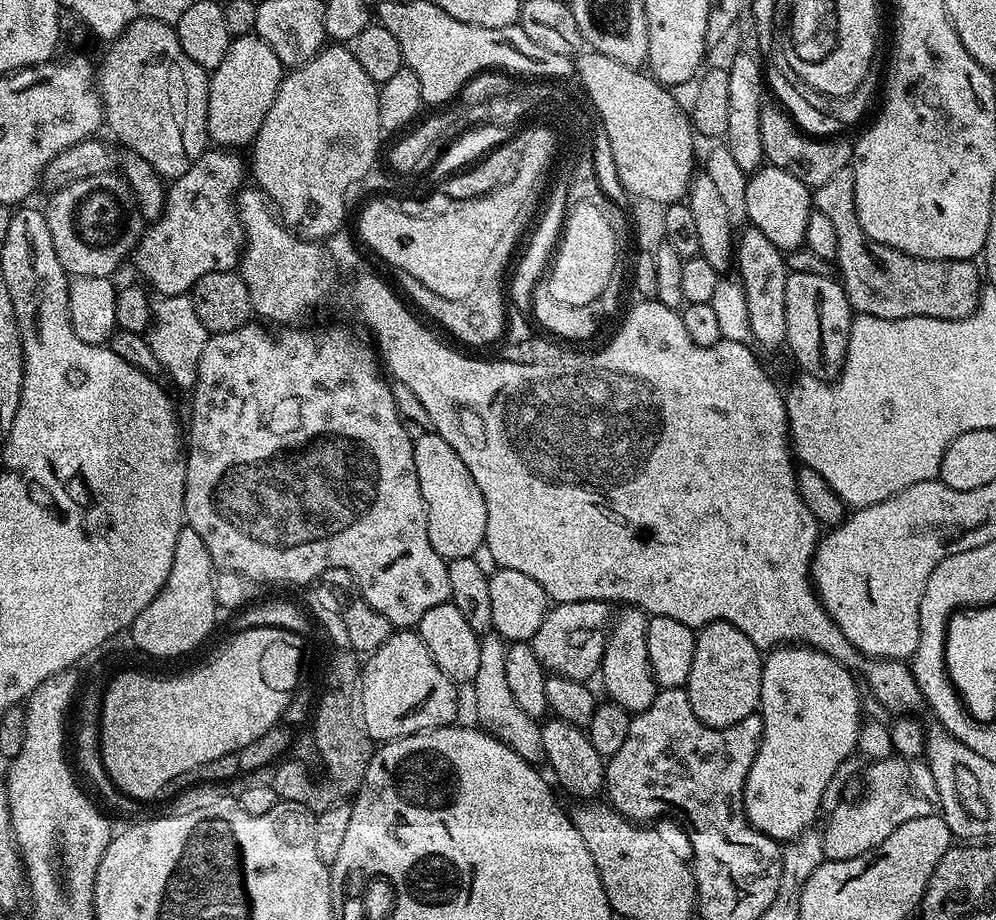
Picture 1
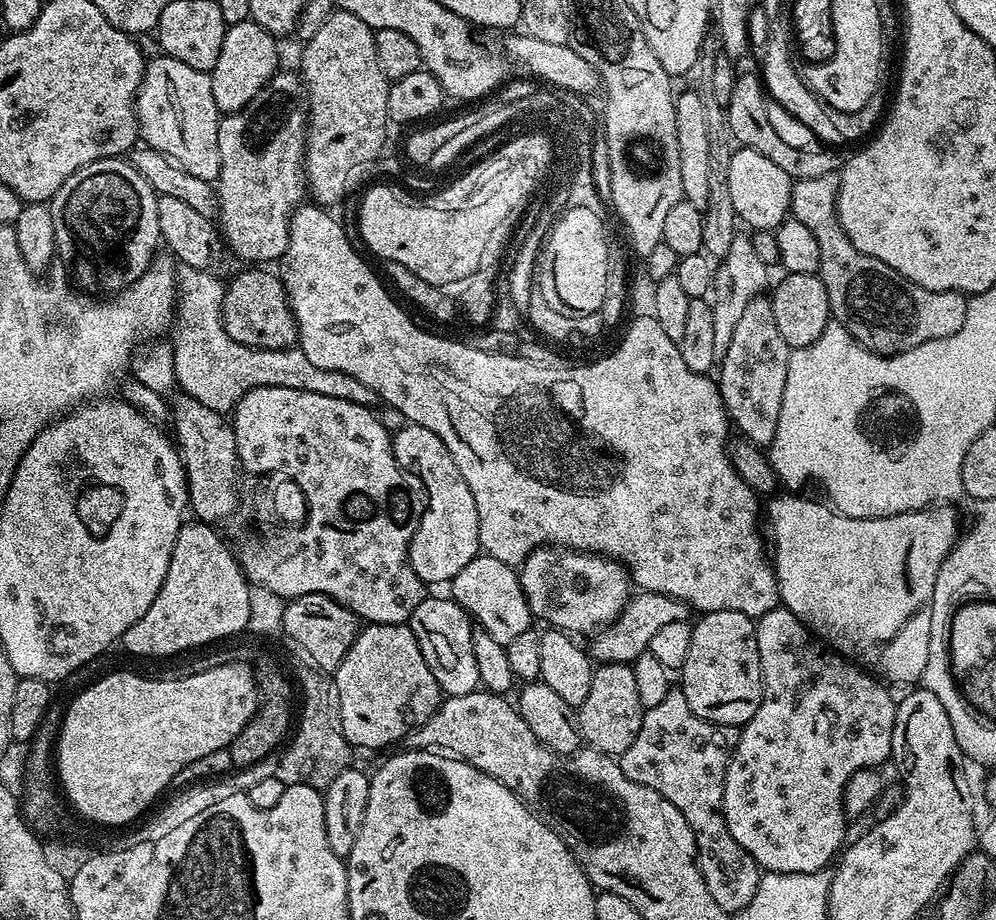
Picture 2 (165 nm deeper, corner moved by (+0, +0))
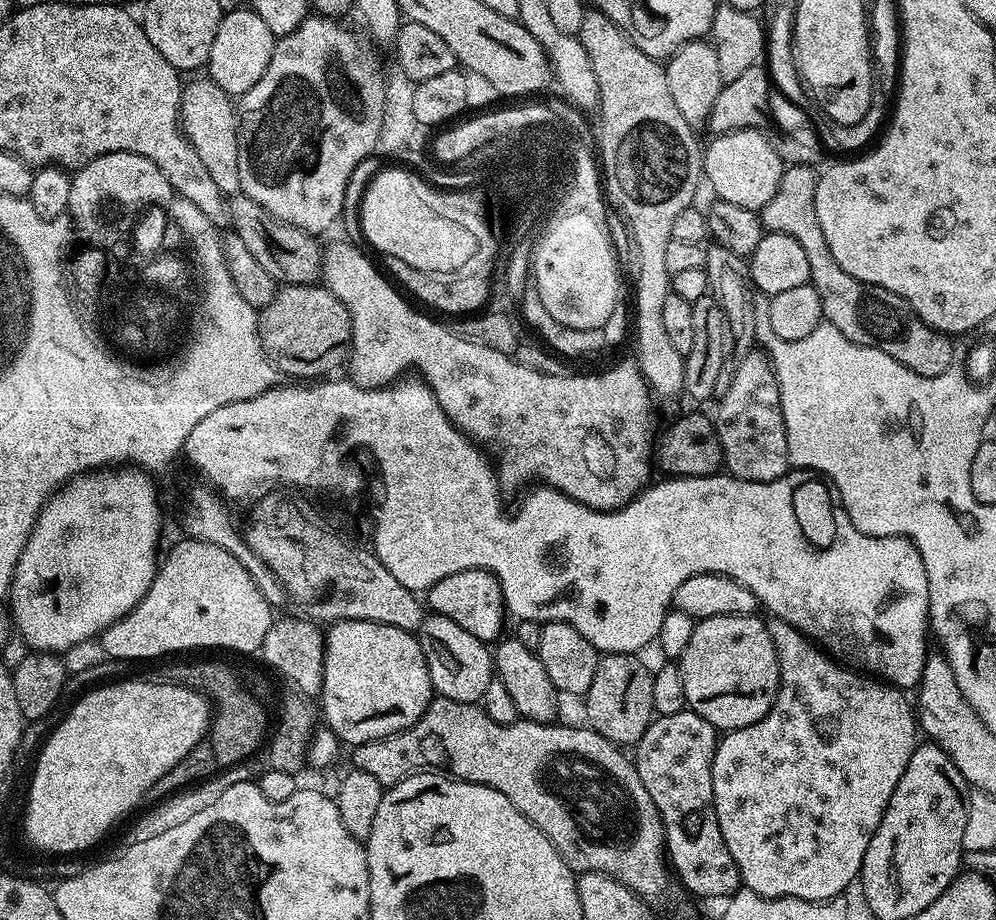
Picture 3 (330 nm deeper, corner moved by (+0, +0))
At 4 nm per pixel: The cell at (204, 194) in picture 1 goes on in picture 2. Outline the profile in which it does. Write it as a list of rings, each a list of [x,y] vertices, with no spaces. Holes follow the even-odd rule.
[[[277,71],[242,110],[221,115],[218,126],[220,173],[214,182],[220,200],[218,231],[231,255],[233,252],[252,266],[264,266],[269,263],[267,260],[279,261],[283,257],[288,249],[292,214],[306,200],[305,137],[309,128],[306,85],[295,71],[284,71]]]

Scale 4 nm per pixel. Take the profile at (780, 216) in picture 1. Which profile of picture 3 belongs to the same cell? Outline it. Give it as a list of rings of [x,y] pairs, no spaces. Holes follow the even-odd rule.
[[[747,128],[737,132],[726,132],[711,141],[713,144],[703,149],[702,176],[712,183],[719,199],[734,202],[734,206],[746,206],[746,210],[759,212],[774,198],[778,182],[785,170],[785,163],[776,151],[768,145],[768,139],[760,132]]]

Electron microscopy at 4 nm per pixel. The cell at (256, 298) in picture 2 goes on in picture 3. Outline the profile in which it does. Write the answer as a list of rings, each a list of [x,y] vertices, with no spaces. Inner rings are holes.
[[[286,284],[277,291],[276,296],[265,308],[259,309],[260,341],[264,355],[272,365],[288,378],[324,378],[335,368],[343,369],[350,356],[352,342],[352,319],[346,306],[329,288],[314,284]]]

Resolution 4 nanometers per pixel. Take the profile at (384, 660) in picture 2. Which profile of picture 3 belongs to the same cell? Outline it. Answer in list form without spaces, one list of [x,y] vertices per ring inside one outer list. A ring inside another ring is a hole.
[[[338,620],[329,628],[324,637],[324,681],[318,697],[323,723],[348,746],[414,726],[434,699],[419,639],[398,626],[369,620]]]

